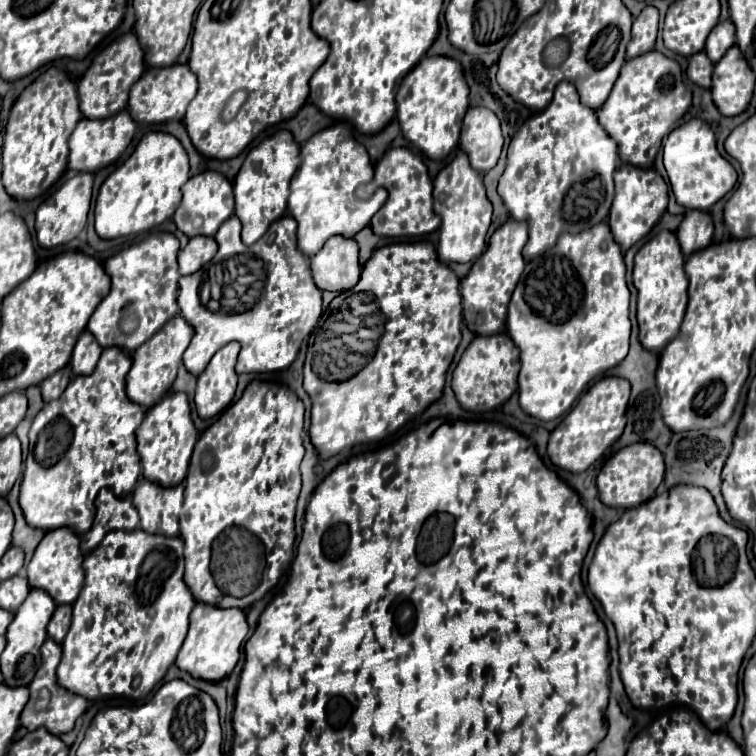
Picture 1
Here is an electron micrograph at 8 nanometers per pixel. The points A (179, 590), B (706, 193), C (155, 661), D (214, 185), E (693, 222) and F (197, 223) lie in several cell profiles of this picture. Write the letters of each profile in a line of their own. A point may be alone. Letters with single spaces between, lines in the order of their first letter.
A C
B
D F
E

